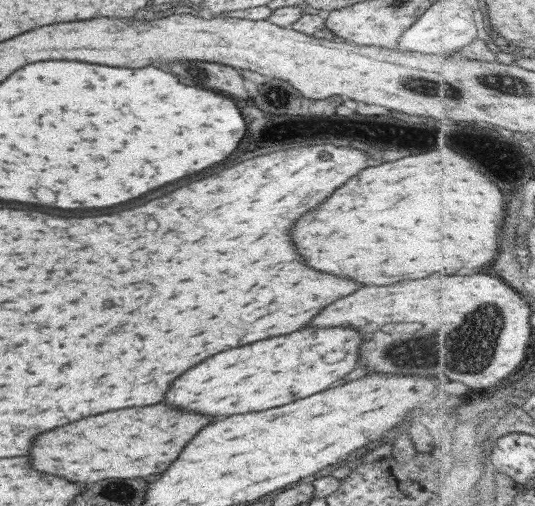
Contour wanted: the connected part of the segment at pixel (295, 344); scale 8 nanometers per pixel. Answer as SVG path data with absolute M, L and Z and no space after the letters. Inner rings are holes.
M305 327L281 337L241 345L237 349L217 353L185 371L181 379L171 385L163 403L221 417L279 407L323 391L345 377L358 363L359 343L361 335L349 327L321 327L313 331L311 327Z

